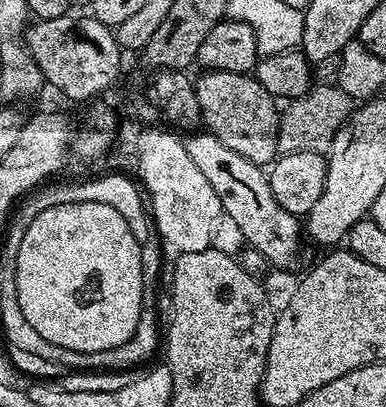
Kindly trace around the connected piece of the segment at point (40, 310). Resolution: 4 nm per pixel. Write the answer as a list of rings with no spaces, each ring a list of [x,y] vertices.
[[[69,202],[41,210],[29,222],[29,230],[21,238],[21,250],[17,250],[17,302],[21,302],[21,314],[45,342],[65,350],[113,350],[113,346],[129,342],[137,330],[137,318],[141,318],[145,263],[142,251],[135,229],[105,202]]]

